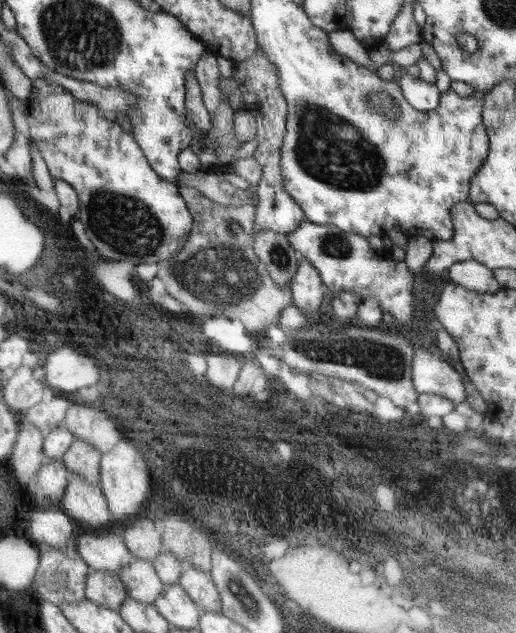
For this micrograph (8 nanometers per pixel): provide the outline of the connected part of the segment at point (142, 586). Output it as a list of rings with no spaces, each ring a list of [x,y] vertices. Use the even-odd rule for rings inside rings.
[[[135,558],[135,561],[121,567],[117,572],[126,586],[127,597],[140,603],[153,604],[162,593],[165,584],[154,571],[153,562]]]

